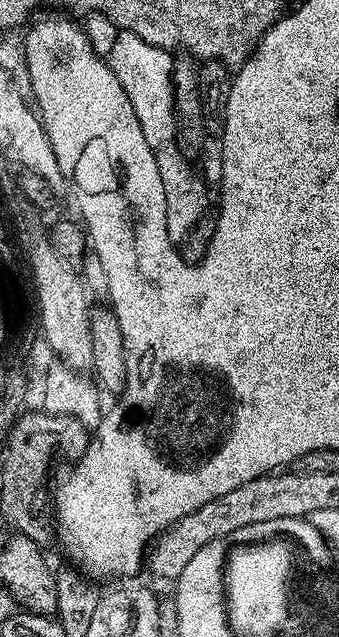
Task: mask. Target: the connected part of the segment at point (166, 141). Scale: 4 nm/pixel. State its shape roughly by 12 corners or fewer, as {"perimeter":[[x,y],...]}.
{"perimeter":[[120,31],[109,62],[145,141],[177,139],[172,52]]}

